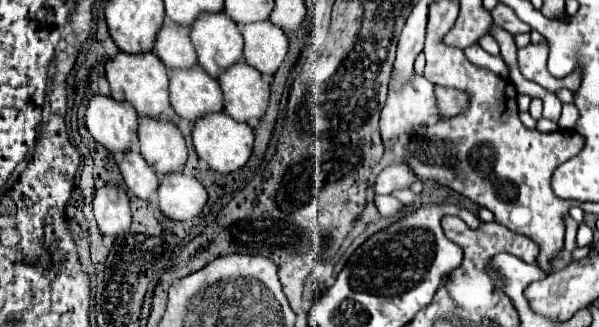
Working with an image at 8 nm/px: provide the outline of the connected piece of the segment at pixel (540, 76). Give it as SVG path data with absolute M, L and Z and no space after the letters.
M548 44L518 48L518 66L527 80L540 84L542 88L552 92L563 88L572 92L578 90L578 84L582 80L580 70L575 70L563 79L556 79L546 68L546 58L548 58Z

